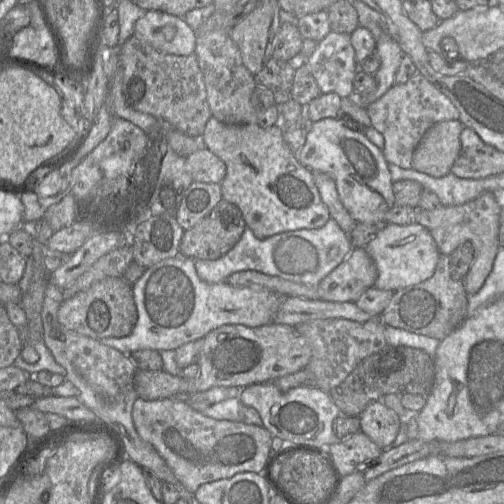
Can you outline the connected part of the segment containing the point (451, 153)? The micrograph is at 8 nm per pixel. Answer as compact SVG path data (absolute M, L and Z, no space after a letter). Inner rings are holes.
M459 120L443 121L427 130L412 155L412 169L440 178L450 173L461 148L460 134L464 125Z

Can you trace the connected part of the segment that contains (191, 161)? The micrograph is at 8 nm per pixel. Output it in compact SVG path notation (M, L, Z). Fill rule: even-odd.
M207 148L186 157L187 170L194 182L220 184L226 175L226 165Z

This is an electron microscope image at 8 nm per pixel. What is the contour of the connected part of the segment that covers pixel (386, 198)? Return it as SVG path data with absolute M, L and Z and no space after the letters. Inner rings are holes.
M325 118L313 122L304 146L295 154L300 164L312 172L321 172L331 176L335 182L340 202L356 223L382 225L386 212L395 206L393 182L382 151L369 142L364 134L346 127L341 120Z

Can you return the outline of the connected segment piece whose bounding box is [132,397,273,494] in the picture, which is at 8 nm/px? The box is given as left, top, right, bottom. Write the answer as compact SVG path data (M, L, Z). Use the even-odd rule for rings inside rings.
M138 397L132 407L132 419L137 433L150 443L166 461L177 479L192 494L200 485L231 478L241 472L260 473L269 451L272 434L264 427L230 420L217 420L196 411L181 397L143 400Z

